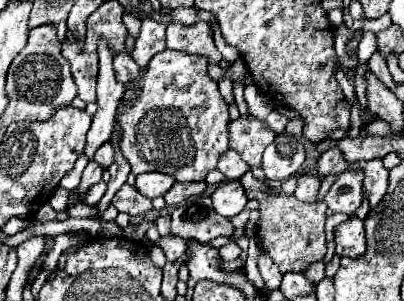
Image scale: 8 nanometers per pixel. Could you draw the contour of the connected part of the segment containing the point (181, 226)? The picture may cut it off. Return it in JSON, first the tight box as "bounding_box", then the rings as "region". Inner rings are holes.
{"bounding_box":[170,196,234,244],"region":[[[192,196],[172,212],[170,234],[182,240],[208,244],[218,236],[232,236],[234,226],[228,218],[218,216],[208,196]]]}

